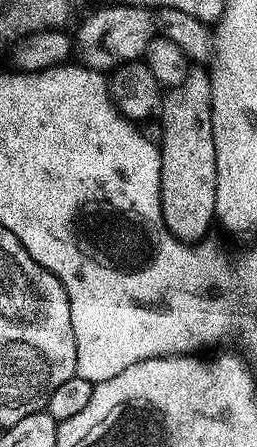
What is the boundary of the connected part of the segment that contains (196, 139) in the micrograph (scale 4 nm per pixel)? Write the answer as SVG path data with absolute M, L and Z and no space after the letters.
M191 68L184 83L165 94L160 110L163 141L160 146L160 207L162 218L172 236L179 241L197 243L215 224L216 147L212 123L212 83L205 68Z

